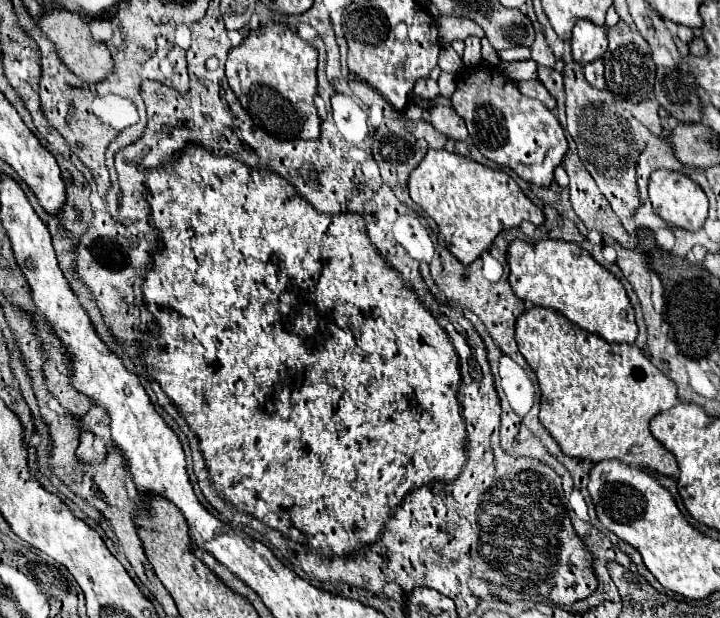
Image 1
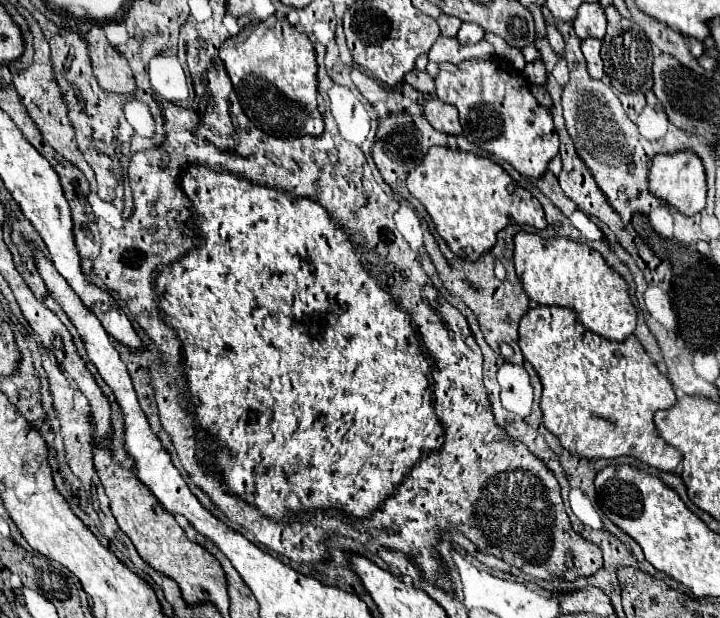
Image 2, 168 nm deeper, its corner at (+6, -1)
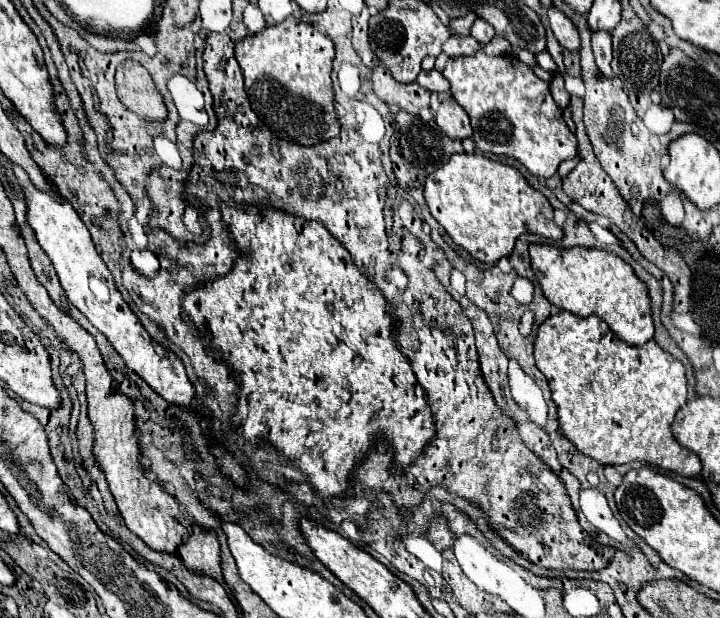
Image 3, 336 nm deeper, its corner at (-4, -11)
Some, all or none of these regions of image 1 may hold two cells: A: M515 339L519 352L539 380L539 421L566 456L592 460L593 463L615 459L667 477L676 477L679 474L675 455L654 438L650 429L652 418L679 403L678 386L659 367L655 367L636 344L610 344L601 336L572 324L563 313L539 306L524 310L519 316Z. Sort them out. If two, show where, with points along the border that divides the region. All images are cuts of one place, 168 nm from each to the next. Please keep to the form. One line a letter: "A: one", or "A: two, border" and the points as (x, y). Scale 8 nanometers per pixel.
A: one

